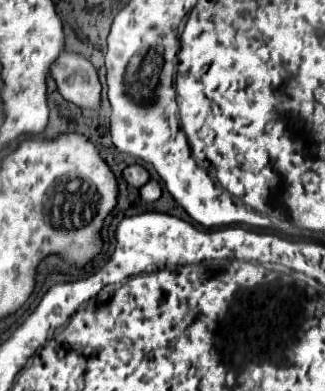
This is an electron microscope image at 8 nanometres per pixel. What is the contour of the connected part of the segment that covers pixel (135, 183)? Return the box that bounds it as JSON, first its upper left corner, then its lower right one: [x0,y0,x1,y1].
[123,165,149,187]

